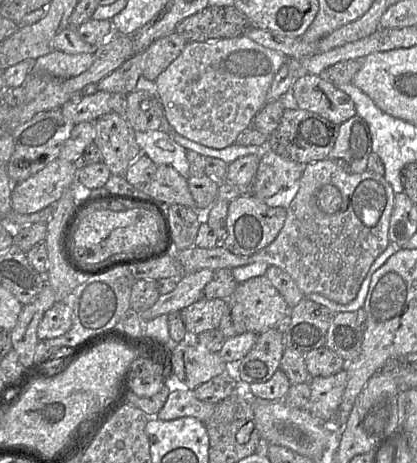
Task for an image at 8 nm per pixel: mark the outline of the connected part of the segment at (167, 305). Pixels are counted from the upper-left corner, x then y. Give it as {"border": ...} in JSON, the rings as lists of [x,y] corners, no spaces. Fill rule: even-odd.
{"border":[[[201,269],[183,274],[175,289],[166,295],[160,295],[152,307],[139,313],[140,318],[143,322],[147,322],[160,315],[181,311],[198,301],[203,297],[203,290],[214,273],[215,271],[210,269]]]}

